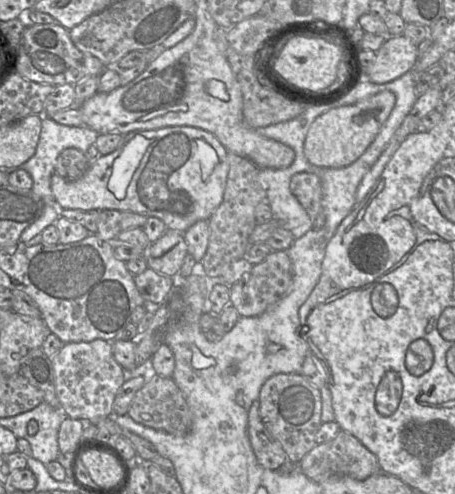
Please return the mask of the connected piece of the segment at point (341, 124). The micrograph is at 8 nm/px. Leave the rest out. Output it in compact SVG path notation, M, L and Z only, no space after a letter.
M385 90L357 103L333 108L321 114L313 121L306 135L306 159L310 164L323 168L342 168L352 164L373 142L392 112L395 102L395 95Z

